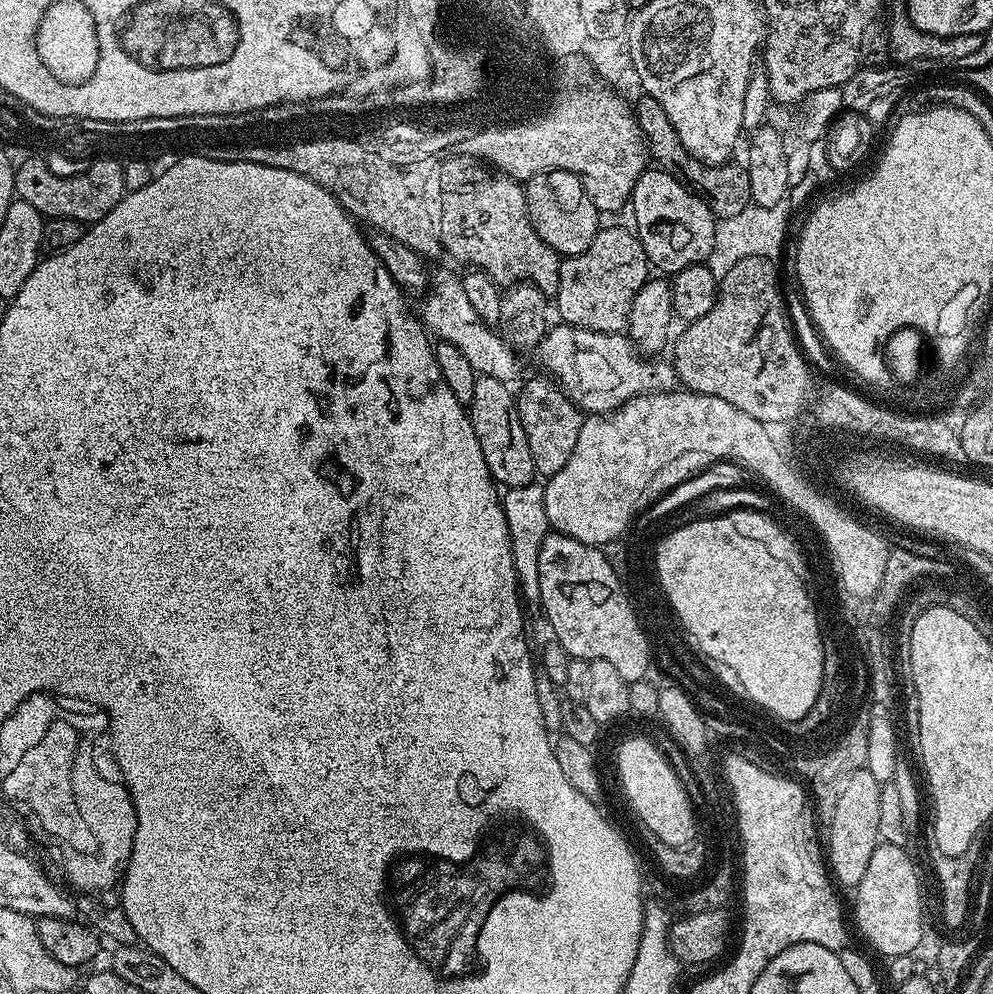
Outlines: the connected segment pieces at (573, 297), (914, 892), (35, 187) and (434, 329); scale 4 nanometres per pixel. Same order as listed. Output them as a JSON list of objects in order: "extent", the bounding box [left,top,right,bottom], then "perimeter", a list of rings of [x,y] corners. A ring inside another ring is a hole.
[{"extent":[554,226,650,333],"perimeter":[[[604,226],[582,254],[561,259],[554,308],[560,311],[559,319],[563,323],[576,328],[623,333],[628,327],[630,302],[634,302],[634,294],[642,290],[648,279],[650,265],[646,250],[642,250],[642,242],[635,231]]]},{"extent":[854,842,924,957],"perimeter":[[[881,842],[874,854],[870,854],[866,874],[862,874],[862,882],[854,889],[856,924],[868,948],[879,955],[894,957],[915,953],[924,936],[924,904],[920,901],[920,876],[915,862],[906,850]]]},{"extent":[19,163,120,226],"perimeter":[[[26,163],[21,168],[19,177],[20,192],[26,196],[26,202],[34,206],[40,215],[45,218],[57,216],[58,218],[74,218],[81,220],[86,226],[91,226],[97,220],[102,219],[120,201],[120,169],[116,164],[101,163],[87,172],[87,175],[80,176],[80,179],[59,180],[49,175],[41,163]]]},{"extent":[422,275,517,382],"perimeter":[[[459,275],[440,276],[437,280],[435,277],[434,287],[424,298],[422,323],[437,341],[458,346],[458,350],[462,350],[462,354],[470,358],[470,366],[474,366],[477,376],[489,376],[512,382],[516,376],[517,353],[499,331],[485,324],[483,318],[475,312],[474,306],[470,306],[470,302],[466,299],[466,290],[462,290],[460,285]]]}]

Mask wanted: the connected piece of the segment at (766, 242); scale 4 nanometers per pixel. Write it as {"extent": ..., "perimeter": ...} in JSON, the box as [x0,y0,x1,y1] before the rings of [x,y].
{"extent":[706,203,788,289],"perimeter":[[[750,203],[741,213],[717,221],[714,246],[706,261],[711,273],[714,274],[717,289],[724,289],[729,272],[749,258],[765,259],[775,264],[781,261],[780,254],[788,226],[788,207],[787,203],[773,208]]]}

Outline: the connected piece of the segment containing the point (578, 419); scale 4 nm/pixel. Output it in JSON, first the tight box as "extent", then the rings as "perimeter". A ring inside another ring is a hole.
{"extent":[516,375,585,478],"perimeter":[[[540,375],[525,382],[524,389],[516,396],[516,409],[522,430],[526,430],[526,442],[530,442],[530,454],[534,458],[536,471],[541,477],[547,478],[558,474],[558,470],[570,462],[570,454],[574,454],[574,442],[578,442],[578,430],[582,430],[585,417],[555,380]]]}

